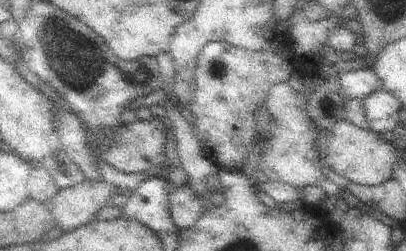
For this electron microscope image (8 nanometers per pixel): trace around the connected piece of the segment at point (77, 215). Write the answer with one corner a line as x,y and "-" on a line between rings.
85,179
82,183
75,186
61,189
57,194
47,202
47,208
55,219
56,225
68,233
74,231
80,226
93,222
97,219
99,211
107,204
109,204
117,194
120,194
121,188
117,188
115,185
101,180
97,182
91,182
89,179

